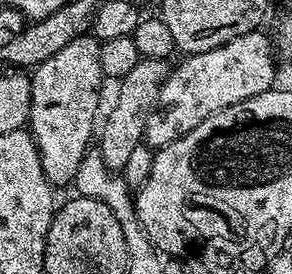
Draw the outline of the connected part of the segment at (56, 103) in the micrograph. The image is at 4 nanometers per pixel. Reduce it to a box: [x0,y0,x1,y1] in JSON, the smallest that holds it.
[27,34,106,186]

